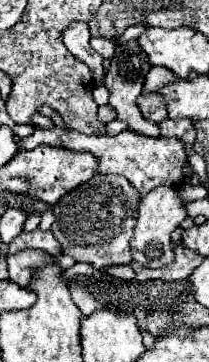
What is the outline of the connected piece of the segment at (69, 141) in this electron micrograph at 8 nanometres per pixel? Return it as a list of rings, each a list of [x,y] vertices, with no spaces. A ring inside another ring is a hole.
[[[36,127],[34,133],[26,139],[18,139],[20,149],[34,149],[38,145],[52,145],[52,147],[64,147],[70,151],[82,151],[82,153],[92,153],[98,159],[98,175],[122,175],[128,177],[134,189],[138,189],[140,197],[146,197],[152,189],[160,185],[172,185],[178,187],[184,181],[184,165],[188,163],[188,153],[186,145],[178,139],[152,139],[152,137],[142,137],[138,133],[122,131],[116,137],[110,135],[84,135],[78,131],[70,129],[40,129]]]

